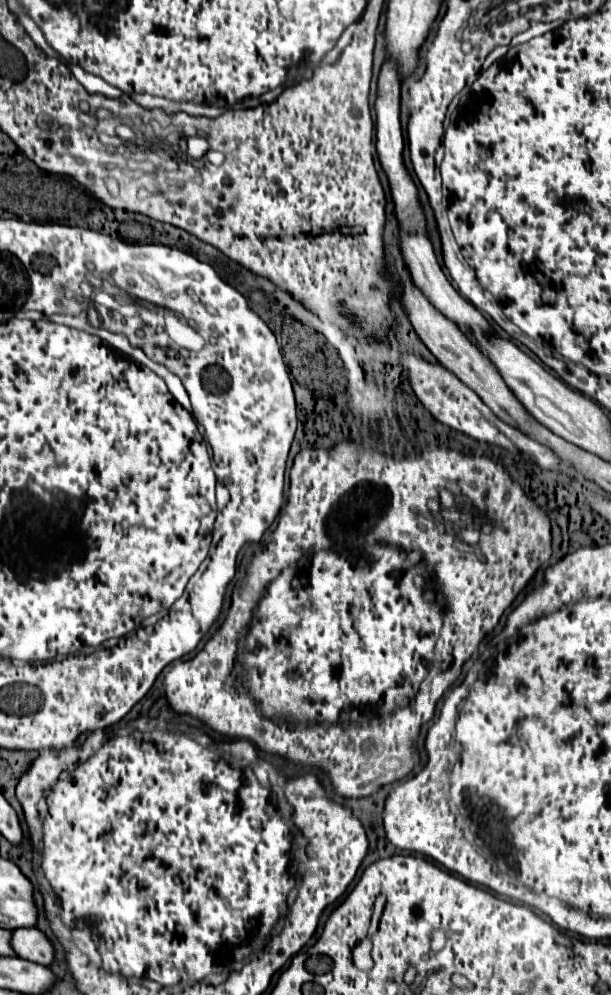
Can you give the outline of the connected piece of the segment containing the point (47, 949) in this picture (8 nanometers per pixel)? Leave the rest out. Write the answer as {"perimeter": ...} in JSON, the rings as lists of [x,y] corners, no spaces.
{"perimeter":[[[19,928],[13,930],[13,950],[17,952],[19,958],[51,966],[55,958],[55,950],[51,940],[37,928]]]}

